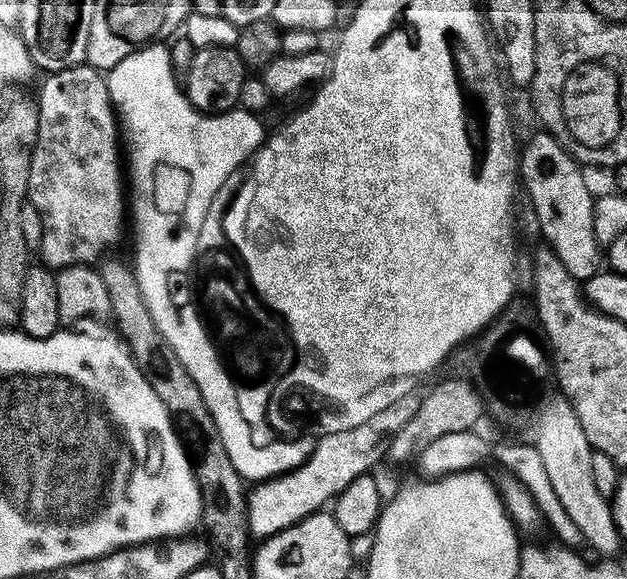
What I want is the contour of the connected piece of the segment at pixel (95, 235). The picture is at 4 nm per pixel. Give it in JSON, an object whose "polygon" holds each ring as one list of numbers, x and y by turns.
{"polygon":[[87,62,75,64,66,70,49,72,43,77,44,85,40,88,40,96,36,100,38,110,38,130,36,131,36,145,30,158,30,186,27,199,34,206,34,210,41,215,42,240,38,249,43,263,53,270,71,268,73,264,92,266,105,255,107,248,112,248,120,240,120,231,126,228,126,180,122,175,122,144,118,139,118,117,112,107,110,90,105,73,99,68,91,68]]}

